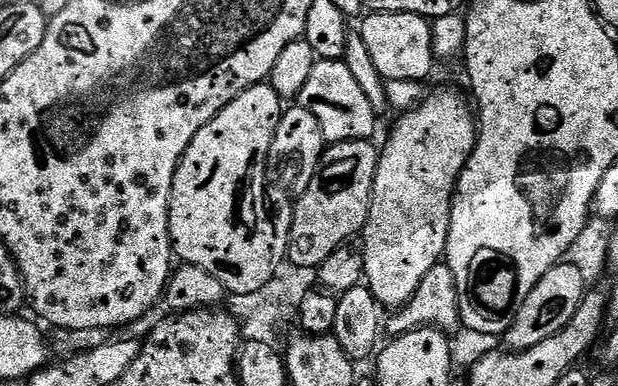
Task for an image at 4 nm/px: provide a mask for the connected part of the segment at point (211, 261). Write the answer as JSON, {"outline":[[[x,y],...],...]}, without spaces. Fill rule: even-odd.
{"outline":[[[271,84],[252,85],[246,91],[242,91],[221,113],[214,119],[210,119],[210,123],[206,123],[206,127],[202,127],[202,131],[198,131],[198,135],[194,135],[194,139],[190,143],[190,147],[186,147],[184,158],[180,161],[180,166],[176,168],[174,175],[174,187],[170,195],[170,211],[168,212],[168,233],[172,236],[172,252],[183,264],[197,265],[202,267],[202,271],[210,271],[210,275],[214,275],[214,279],[218,279],[218,283],[222,283],[224,290],[232,295],[247,295],[264,287],[271,281],[279,265],[286,260],[288,255],[288,232],[292,230],[291,212],[285,211],[285,213],[278,214],[277,217],[271,217],[268,214],[268,197],[264,194],[264,168],[267,167],[268,161],[270,162],[272,140],[278,131],[278,123],[285,108],[285,102],[272,90]]]}

